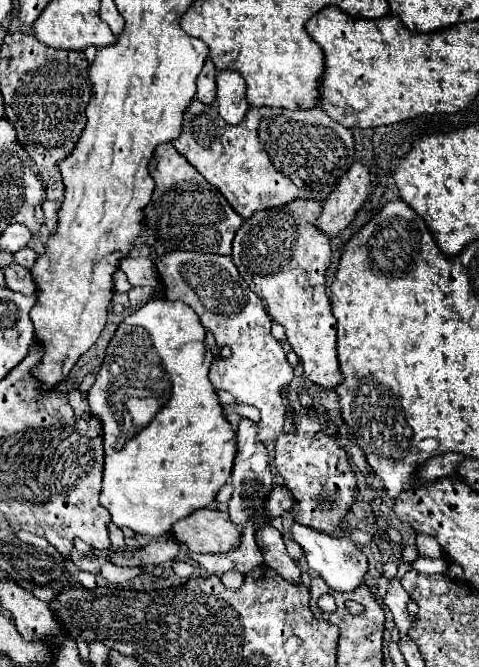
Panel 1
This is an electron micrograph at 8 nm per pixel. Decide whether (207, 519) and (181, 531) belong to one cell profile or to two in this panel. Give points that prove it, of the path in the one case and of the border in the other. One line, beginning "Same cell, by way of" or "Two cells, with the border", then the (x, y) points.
Same cell, by way of (194, 524)

